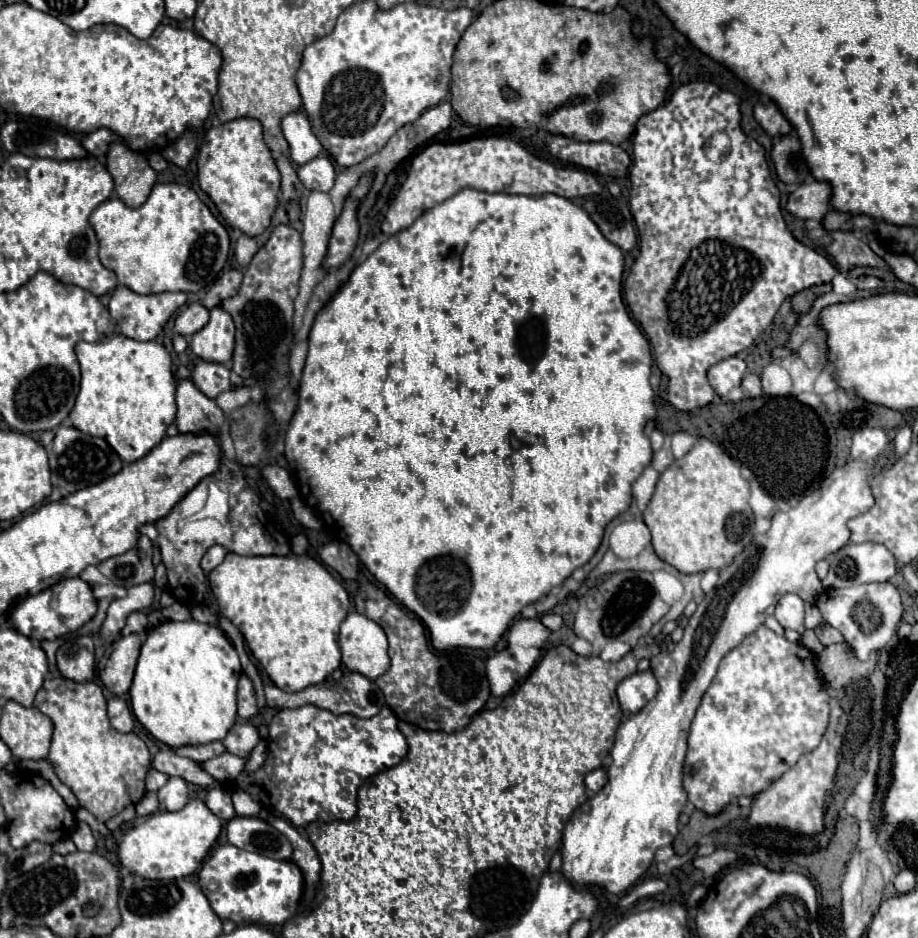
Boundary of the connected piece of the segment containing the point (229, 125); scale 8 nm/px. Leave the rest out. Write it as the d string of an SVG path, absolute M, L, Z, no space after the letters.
M237 118L207 130L197 156L199 186L219 208L225 222L247 236L259 236L271 222L279 196L279 170L253 118Z

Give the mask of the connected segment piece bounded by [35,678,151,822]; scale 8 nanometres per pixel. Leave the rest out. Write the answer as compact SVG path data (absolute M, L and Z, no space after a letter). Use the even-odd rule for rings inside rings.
M47 678L35 696L35 708L49 716L55 726L47 760L59 780L73 790L79 806L105 822L117 816L125 806L137 804L143 798L151 754L137 734L119 734L111 728L107 718L107 700L97 682Z

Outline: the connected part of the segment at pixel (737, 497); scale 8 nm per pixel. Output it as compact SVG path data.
M697 438L693 448L662 473L661 478L657 478L657 486L649 498L649 504L641 504L637 502L637 496L633 496L651 532L655 554L683 574L721 570L729 566L739 550L743 550L743 546L751 542L755 524L755 516L749 506L749 482L741 476L739 464L711 440Z

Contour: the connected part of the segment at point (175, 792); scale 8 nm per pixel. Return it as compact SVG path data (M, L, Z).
M173 776L167 780L167 784L159 790L159 808L167 812L181 810L189 802L189 790L187 782L179 776Z

